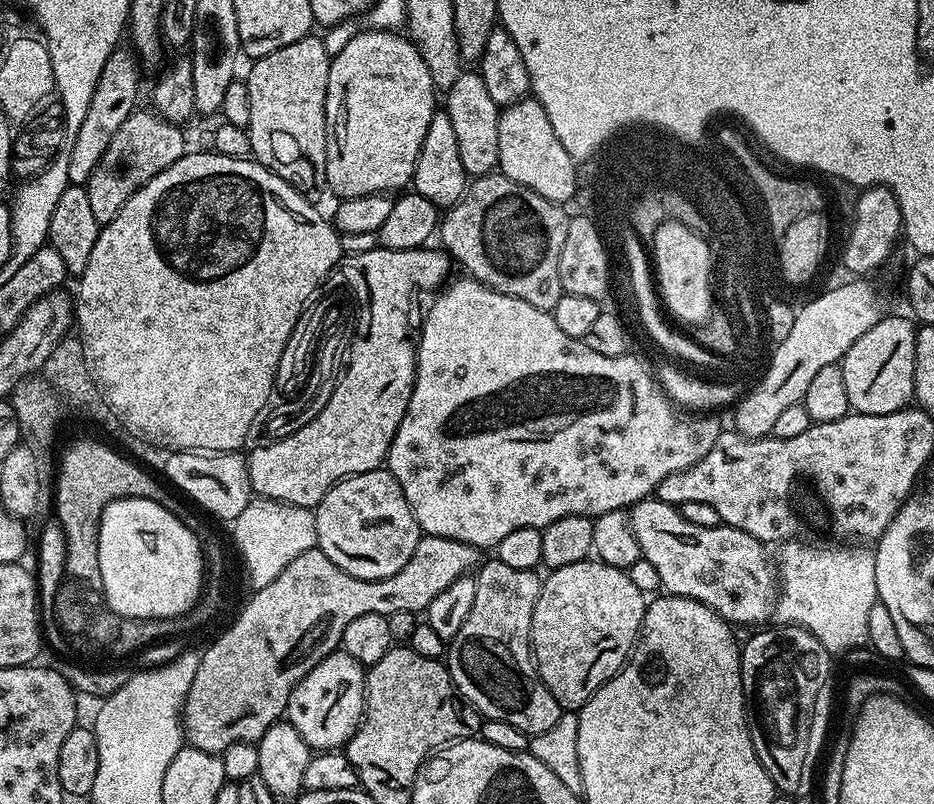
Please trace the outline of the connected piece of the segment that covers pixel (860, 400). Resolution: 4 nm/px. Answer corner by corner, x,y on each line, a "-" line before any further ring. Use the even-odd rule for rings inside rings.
885,314
845,354
840,369
842,378
846,378
846,398
853,413
861,416
894,414
913,403
917,325
905,316

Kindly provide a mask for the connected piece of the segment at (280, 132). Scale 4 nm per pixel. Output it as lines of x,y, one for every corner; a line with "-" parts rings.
309,34
303,36
298,42
290,42
290,46
282,46
282,50
274,50
270,54
253,59
251,61
252,69
246,75
246,83
248,85
248,93
250,94
250,122
246,129
248,141
252,147
252,156
257,164
261,164
264,168
268,168
274,174
278,174
278,178
282,178
291,188
295,188
307,199
316,202
319,201
320,191
326,188
326,86
328,85
328,75
330,74
330,66
332,61
327,50
324,49
324,41
319,35

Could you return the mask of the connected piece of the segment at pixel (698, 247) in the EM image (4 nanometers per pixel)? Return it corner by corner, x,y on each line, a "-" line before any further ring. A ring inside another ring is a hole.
667,219
650,239
650,260
663,307
684,324
703,325
714,311
714,273
707,239
680,221

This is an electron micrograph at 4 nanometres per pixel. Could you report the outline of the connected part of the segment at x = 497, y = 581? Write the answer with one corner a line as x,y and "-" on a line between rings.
487,560
474,576
474,606
462,630
447,645
446,667
457,693
484,720
510,722
531,738
550,730
562,711
554,694
540,681
532,654
532,615
542,580
533,570
514,570
501,560

